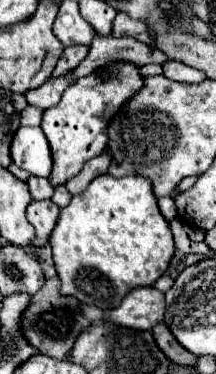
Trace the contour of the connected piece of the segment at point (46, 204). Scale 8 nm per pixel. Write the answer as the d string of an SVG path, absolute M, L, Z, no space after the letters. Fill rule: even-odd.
M35 200L27 206L27 218L35 228L35 246L45 246L49 242L49 234L53 232L59 220L59 206L51 200Z

